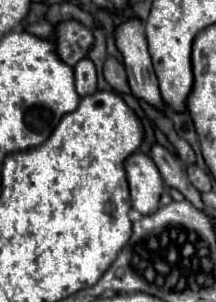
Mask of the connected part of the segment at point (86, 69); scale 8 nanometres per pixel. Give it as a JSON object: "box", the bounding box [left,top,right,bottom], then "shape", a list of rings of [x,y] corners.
{"box":[74,57,96,97],"shape":[[[84,57],[74,67],[74,73],[76,73],[76,91],[78,91],[78,95],[80,97],[92,95],[96,91],[96,69],[94,69],[94,63],[88,57]]]}

